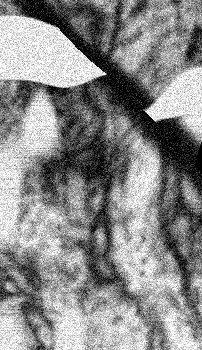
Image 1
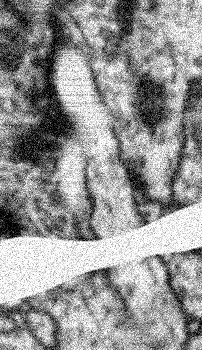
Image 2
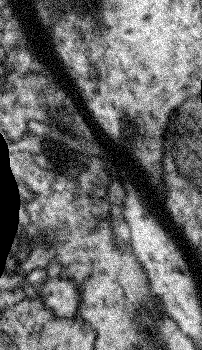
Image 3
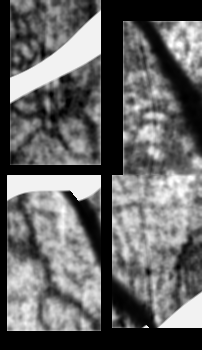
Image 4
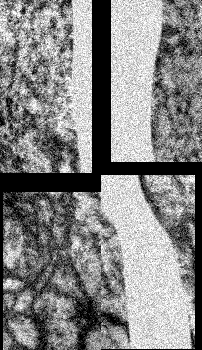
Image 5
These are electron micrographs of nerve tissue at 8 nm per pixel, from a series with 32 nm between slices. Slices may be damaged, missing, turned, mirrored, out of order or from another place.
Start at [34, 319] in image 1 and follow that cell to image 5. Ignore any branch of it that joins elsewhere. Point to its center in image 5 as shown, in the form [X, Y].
[24, 328]

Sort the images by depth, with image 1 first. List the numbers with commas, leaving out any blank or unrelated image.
1, 2, 3, 4, 5

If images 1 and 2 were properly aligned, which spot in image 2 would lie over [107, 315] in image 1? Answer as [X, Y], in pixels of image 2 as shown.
[100, 304]

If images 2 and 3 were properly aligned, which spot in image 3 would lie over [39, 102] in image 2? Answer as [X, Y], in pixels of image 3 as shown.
[59, 107]

